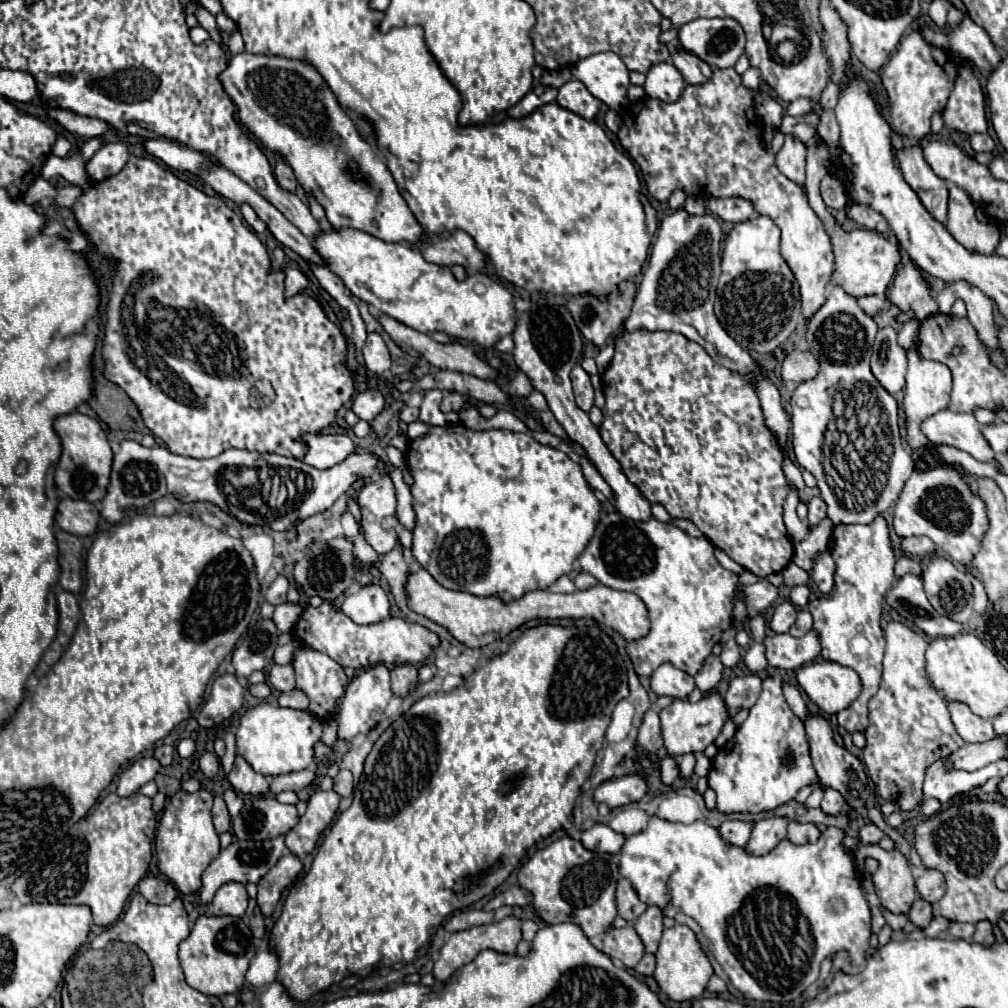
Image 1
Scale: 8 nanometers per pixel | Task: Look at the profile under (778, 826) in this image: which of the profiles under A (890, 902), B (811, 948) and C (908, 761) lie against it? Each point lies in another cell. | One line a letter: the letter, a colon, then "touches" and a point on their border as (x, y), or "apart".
A: apart
B: touches (767, 852)
C: apart

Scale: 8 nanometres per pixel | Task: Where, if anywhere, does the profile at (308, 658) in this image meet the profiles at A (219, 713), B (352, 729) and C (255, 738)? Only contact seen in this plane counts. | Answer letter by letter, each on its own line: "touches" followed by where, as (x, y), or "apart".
A: apart
B: touches (342, 695)
C: touches (314, 715)

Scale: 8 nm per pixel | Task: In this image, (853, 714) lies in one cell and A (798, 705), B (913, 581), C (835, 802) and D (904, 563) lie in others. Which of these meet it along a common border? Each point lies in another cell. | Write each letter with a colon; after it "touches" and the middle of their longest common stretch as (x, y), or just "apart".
A: apart
B: touches (886, 591)
C: apart
D: touches (893, 569)

